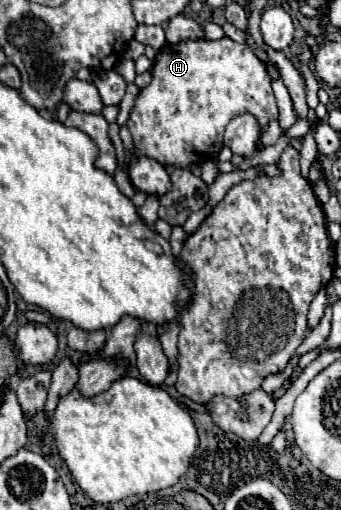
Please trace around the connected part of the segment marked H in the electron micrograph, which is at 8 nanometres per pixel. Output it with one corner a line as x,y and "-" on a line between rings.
229,37
207,41
207,39
185,39
175,45
165,45
153,63
153,79
151,83
137,95
135,105
131,109
131,117
127,127
133,137
133,157
149,157
161,165
171,167
189,167
199,165
211,157
217,157
223,147
223,131
227,123
243,111
251,111
263,127
267,127
269,119
277,117
277,103
271,89
271,77
267,73
267,65
245,45
235,43

